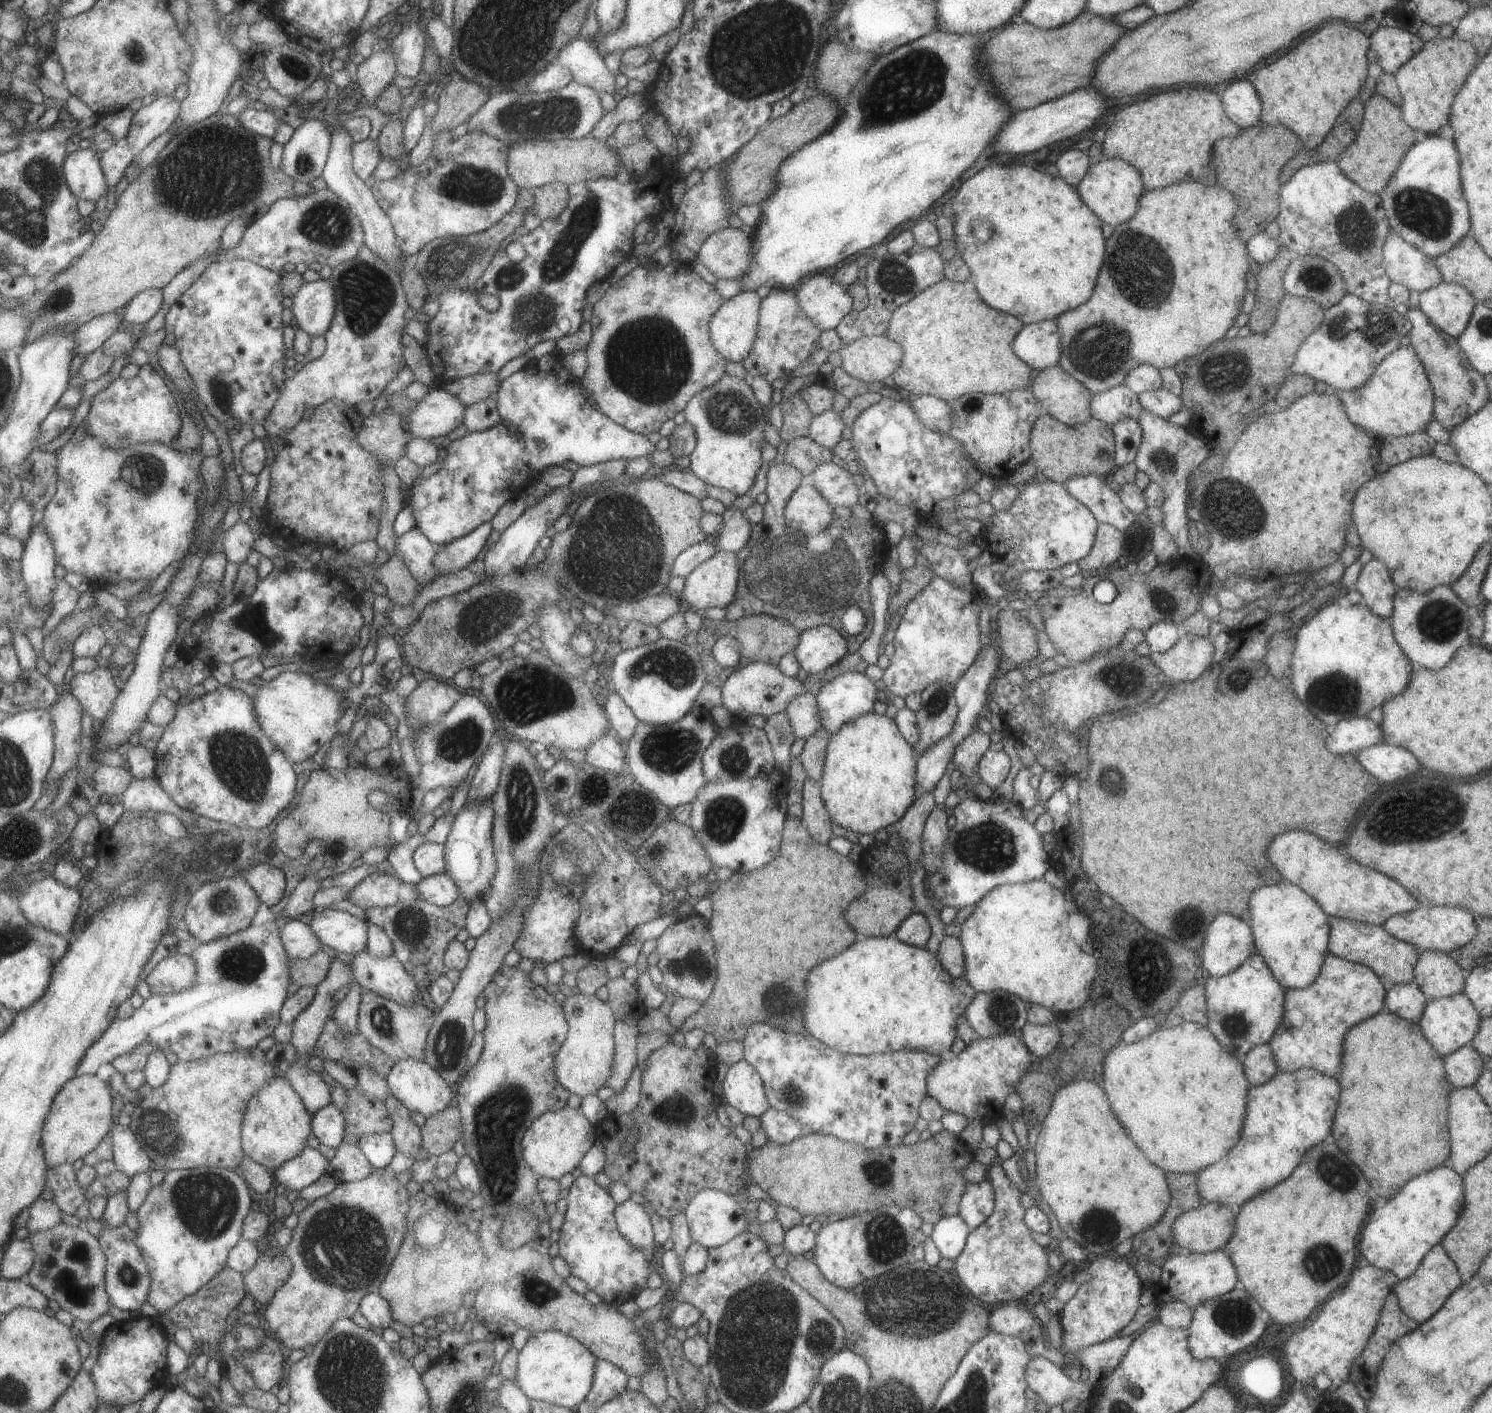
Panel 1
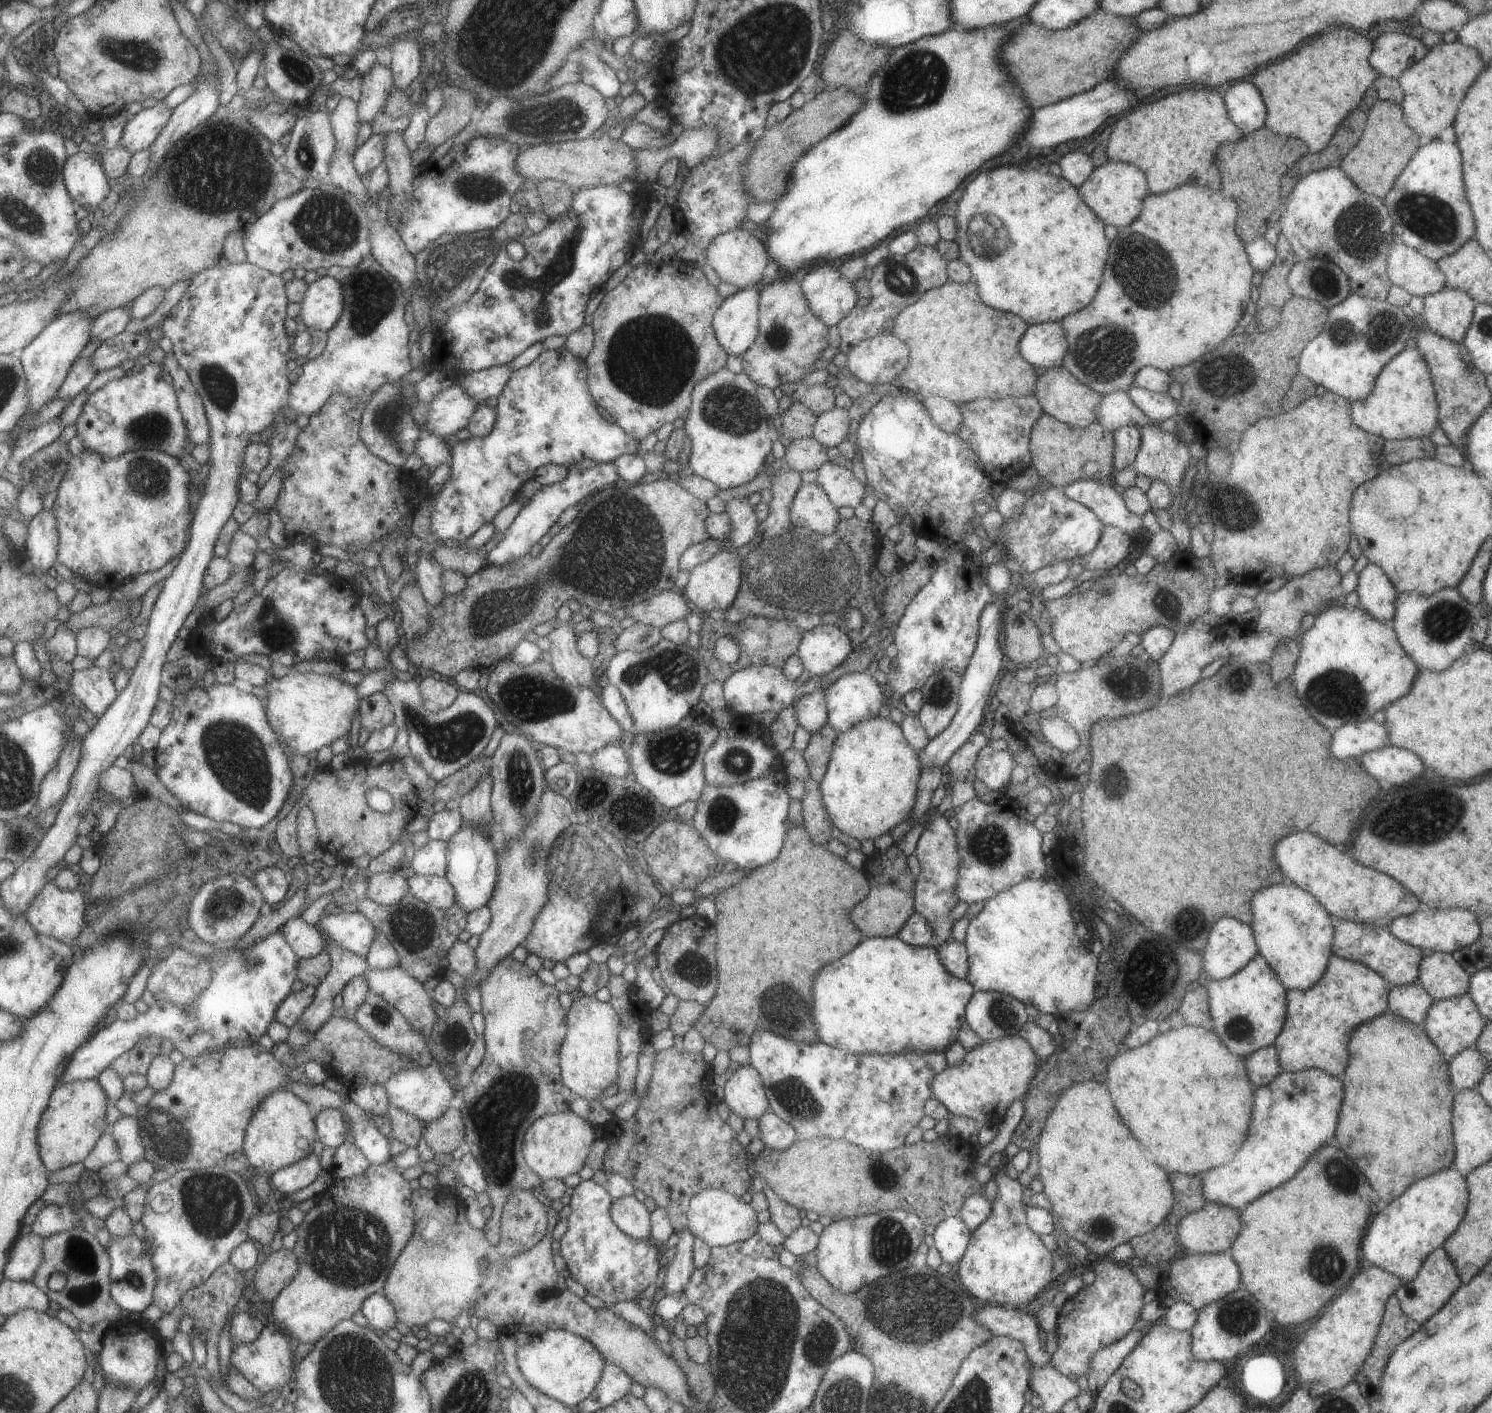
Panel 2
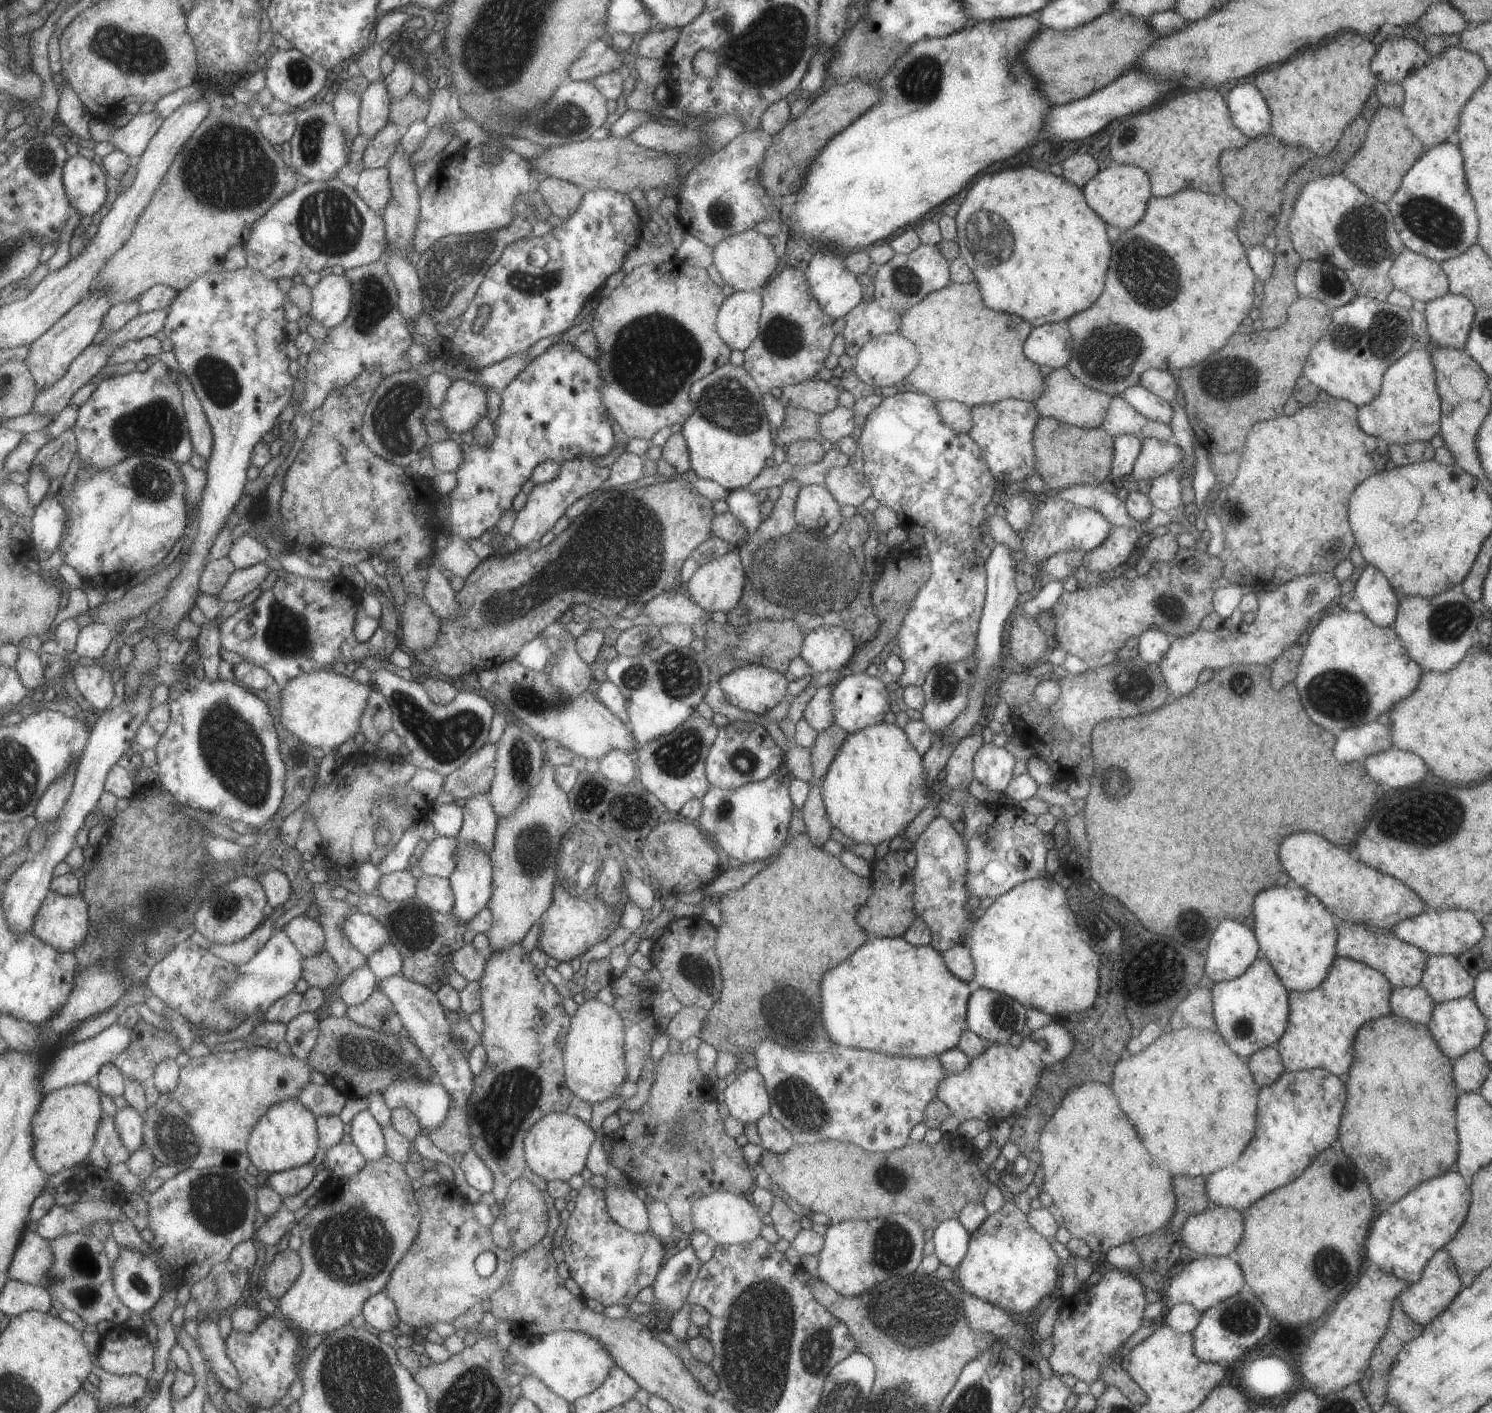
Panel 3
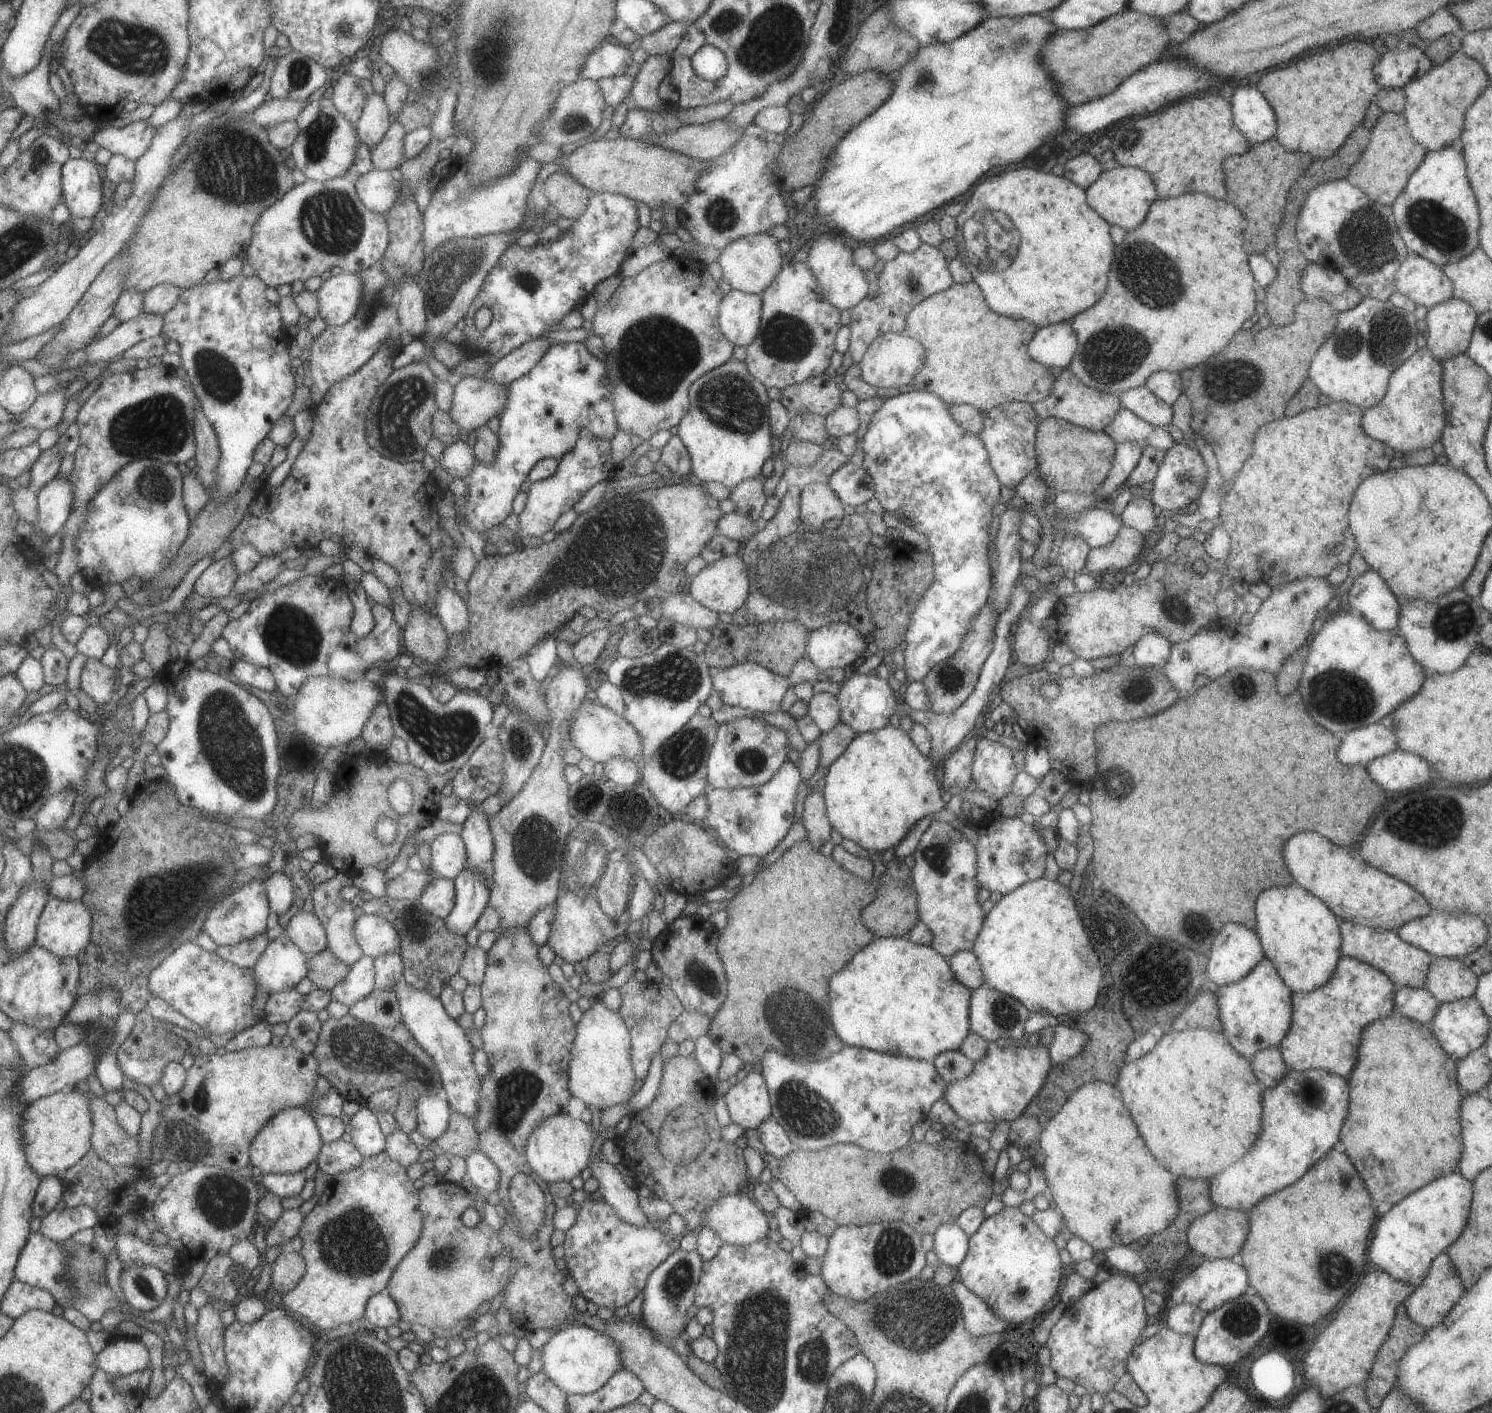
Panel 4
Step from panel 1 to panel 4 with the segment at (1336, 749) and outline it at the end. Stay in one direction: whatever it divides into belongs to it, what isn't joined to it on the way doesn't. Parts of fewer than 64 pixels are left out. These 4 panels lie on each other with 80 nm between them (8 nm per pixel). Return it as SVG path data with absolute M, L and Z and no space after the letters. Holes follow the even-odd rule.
M1373 723L1345 734L1337 758L1341 764L1367 764L1374 758L1397 749L1397 739L1392 728Z

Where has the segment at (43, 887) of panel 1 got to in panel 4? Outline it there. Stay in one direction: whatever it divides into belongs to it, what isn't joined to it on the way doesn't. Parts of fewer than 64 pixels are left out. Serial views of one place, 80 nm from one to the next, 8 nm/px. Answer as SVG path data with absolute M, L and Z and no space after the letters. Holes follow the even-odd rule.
M51 896L41 916L36 942L60 958L69 956L77 958L87 950L91 942L91 928L93 916L83 900L62 900Z

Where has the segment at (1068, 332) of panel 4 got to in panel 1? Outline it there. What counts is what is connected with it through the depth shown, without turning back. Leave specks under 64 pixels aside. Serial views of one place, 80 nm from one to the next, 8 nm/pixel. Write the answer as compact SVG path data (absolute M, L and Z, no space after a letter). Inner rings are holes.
M1054 319L1022 325L1012 342L1013 352L1032 369L1058 364L1060 332Z

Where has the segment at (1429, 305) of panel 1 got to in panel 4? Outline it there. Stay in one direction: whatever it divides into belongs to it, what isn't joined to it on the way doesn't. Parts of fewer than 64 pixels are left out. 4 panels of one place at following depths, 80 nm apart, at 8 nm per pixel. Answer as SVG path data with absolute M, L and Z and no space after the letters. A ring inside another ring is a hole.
M1453 298L1432 306L1426 312L1425 348L1441 363L1463 354L1476 321L1470 304Z

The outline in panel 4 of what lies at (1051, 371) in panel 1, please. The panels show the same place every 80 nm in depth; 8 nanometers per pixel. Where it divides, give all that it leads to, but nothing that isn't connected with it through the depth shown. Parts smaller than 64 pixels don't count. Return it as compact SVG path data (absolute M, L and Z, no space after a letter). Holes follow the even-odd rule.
M1062 369L1054 378L1050 396L1032 404L1033 411L1039 420L1048 417L1085 428L1089 431L1104 431L1111 418L1117 416L1121 404L1117 395L1103 393L1082 384L1068 369Z

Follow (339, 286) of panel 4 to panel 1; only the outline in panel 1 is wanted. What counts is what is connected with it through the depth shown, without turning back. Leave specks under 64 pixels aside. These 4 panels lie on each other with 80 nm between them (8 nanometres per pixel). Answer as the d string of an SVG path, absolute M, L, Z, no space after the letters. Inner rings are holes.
M329 279L306 282L293 297L293 315L309 336L322 335L337 310L337 298Z

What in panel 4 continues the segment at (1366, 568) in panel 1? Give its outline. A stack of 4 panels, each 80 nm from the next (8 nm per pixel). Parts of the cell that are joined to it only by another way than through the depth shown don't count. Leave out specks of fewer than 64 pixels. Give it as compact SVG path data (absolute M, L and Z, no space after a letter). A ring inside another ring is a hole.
M1368 569L1347 590L1347 610L1360 614L1375 630L1396 632L1400 604L1378 572Z

